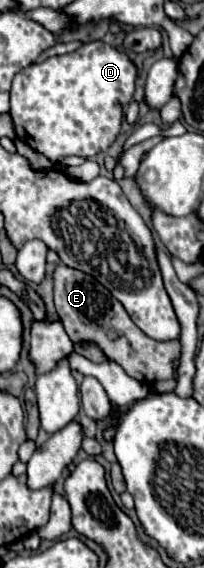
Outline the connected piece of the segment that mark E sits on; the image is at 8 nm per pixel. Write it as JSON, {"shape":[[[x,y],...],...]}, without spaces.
{"shape":[[[63,263],[57,265],[53,273],[55,285],[55,309],[57,315],[73,343],[91,341],[97,343],[103,353],[119,363],[127,375],[141,383],[155,383],[175,377],[175,361],[181,357],[181,343],[155,343],[155,339],[147,337],[127,315],[123,305],[87,273],[67,267]]]}

